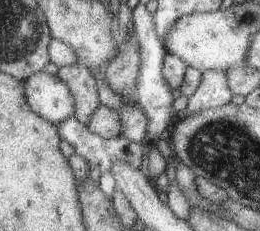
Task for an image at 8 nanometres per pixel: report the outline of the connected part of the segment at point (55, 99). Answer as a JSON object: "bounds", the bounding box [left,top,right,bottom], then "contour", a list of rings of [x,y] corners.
{"bounds":[23,72,75,125],"contour":[[[47,72],[31,74],[23,81],[25,98],[33,112],[54,125],[75,114],[75,101],[69,87],[59,76]]]}

